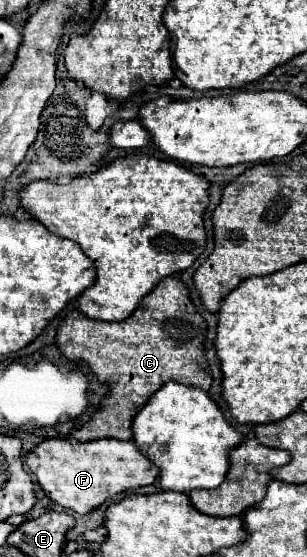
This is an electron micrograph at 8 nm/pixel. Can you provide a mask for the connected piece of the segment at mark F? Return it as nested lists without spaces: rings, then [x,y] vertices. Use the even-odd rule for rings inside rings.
[[[46,439],[28,453],[26,463],[52,501],[80,515],[90,513],[114,495],[152,485],[158,479],[158,467],[136,449],[134,441],[100,439],[92,443],[72,443],[68,439]]]

